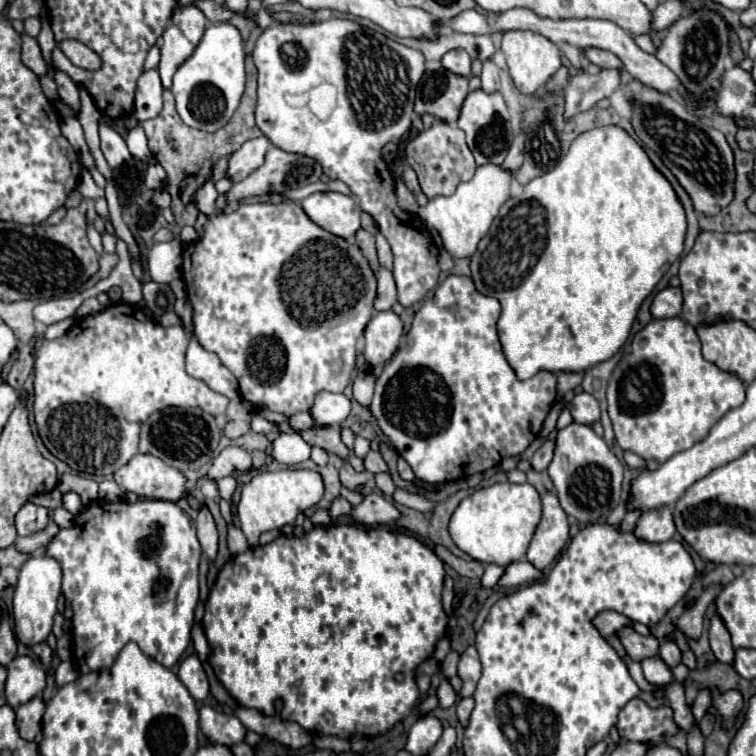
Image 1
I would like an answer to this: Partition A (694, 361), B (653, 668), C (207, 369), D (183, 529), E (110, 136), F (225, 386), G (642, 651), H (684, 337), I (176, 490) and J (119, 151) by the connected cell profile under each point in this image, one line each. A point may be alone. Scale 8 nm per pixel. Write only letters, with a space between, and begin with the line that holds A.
A H
B
C F
D
E J
G
I

